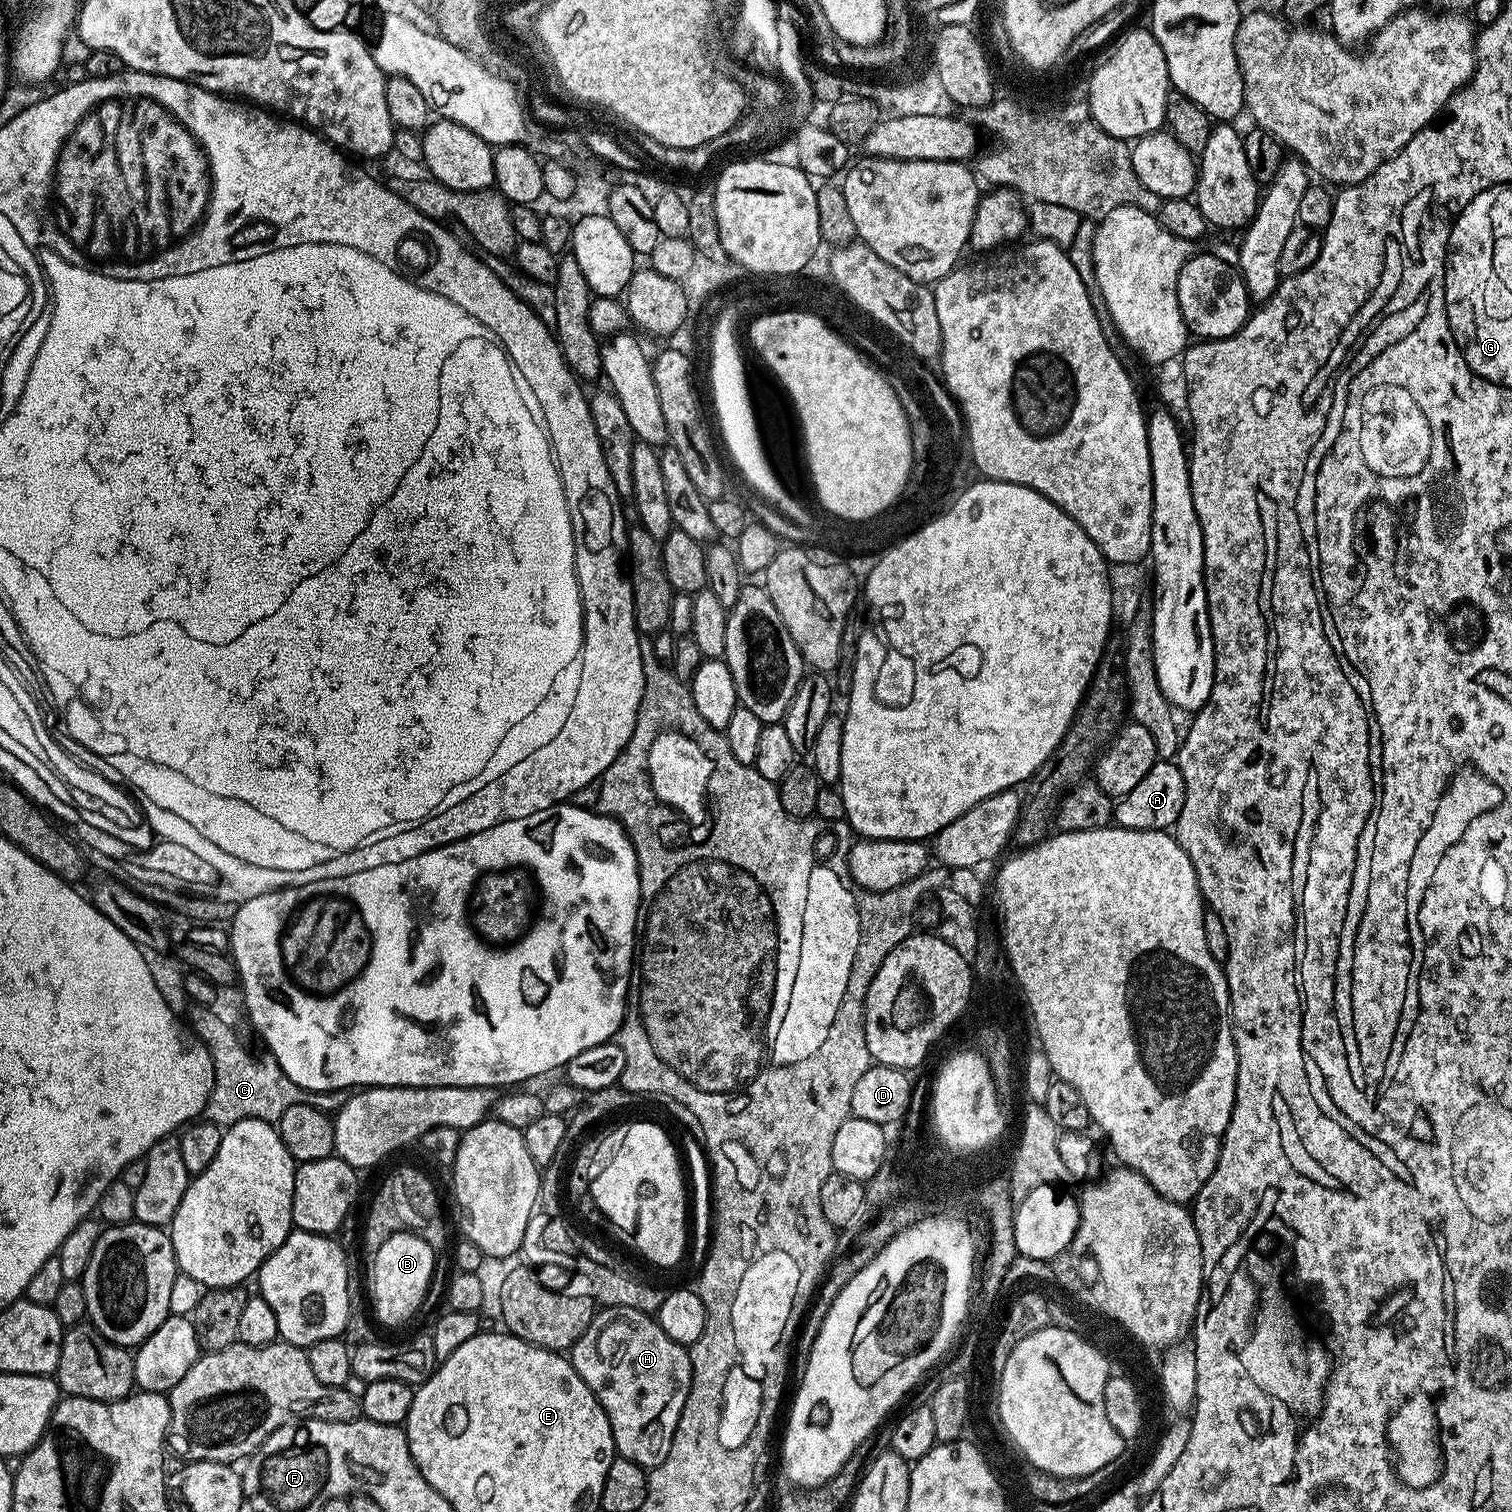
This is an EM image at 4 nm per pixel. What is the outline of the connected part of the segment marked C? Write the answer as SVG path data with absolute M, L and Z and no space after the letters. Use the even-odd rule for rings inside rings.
M189 1007L186 1020L192 1035L203 1042L214 1062L214 1086L208 1099L206 1116L211 1123L220 1125L221 1129L227 1130L243 1120L279 1122L282 1114L286 1114L286 1110L290 1110L290 1106L295 1104L309 1104L323 1112L335 1114L348 1101L349 1093L345 1089L339 1088L333 1092L307 1092L305 1088L299 1088L280 1069L279 1064L259 1064L247 1052L249 1049L246 1045L235 1036L231 1026L222 1022L222 1019L212 1012L211 1007Z

